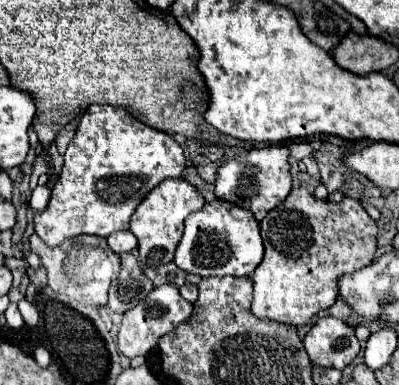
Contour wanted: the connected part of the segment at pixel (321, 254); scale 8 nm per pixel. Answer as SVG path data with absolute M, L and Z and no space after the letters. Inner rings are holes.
M294 188L262 222L264 258L252 274L252 314L290 326L304 326L320 310L338 298L338 278L368 266L376 252L376 222L366 214L360 200L316 200L306 188Z

